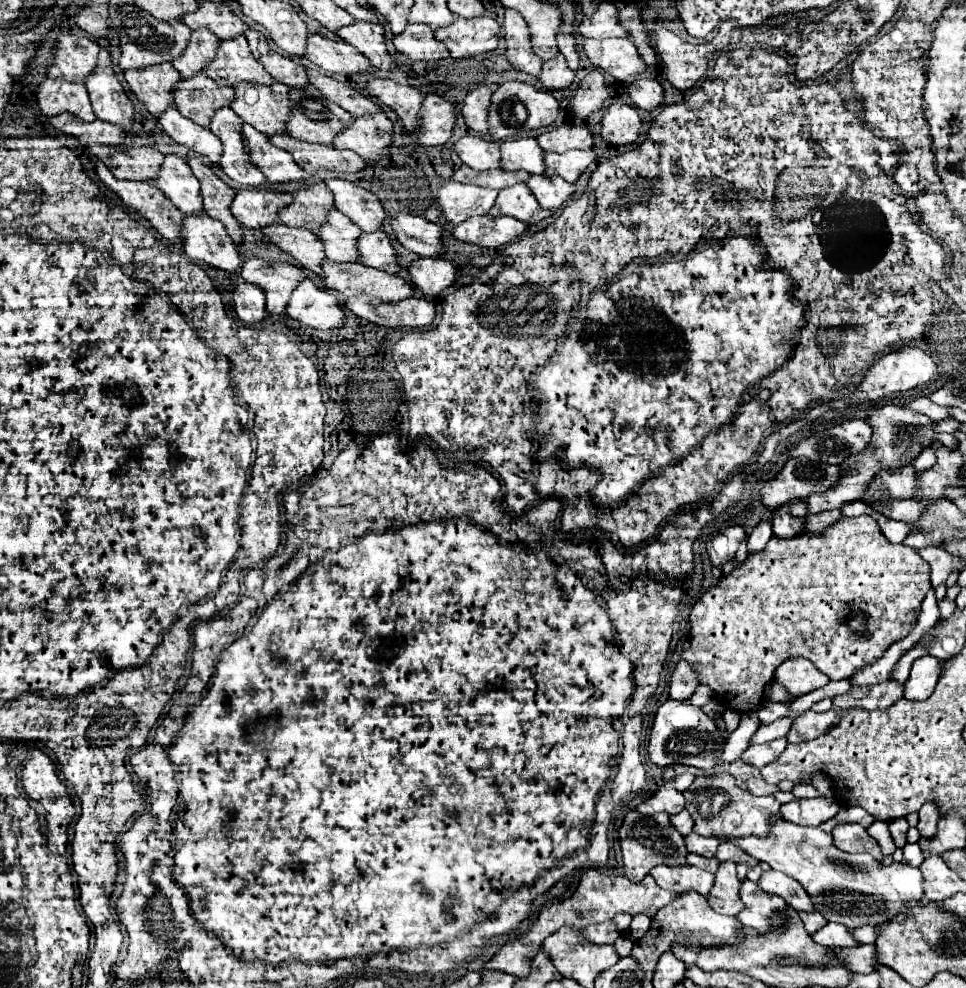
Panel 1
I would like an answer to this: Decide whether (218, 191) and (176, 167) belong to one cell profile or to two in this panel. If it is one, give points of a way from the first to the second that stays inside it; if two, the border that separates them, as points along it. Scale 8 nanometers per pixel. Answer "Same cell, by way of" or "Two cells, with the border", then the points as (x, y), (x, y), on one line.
Two cells, with the border (187, 159), (188, 164), (190, 165), (192, 172), (194, 173), (194, 176), (198, 178), (201, 184), (201, 193), (203, 196), (205, 213)

